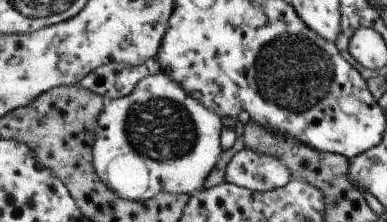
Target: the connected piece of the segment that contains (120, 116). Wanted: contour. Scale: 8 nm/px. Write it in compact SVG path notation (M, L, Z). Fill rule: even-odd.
M164 72L144 77L138 81L138 84L136 84L134 90L129 95L112 100L112 103L108 107L103 108L99 114L95 130L96 138L93 141L94 170L100 177L100 180L106 184L112 192L115 192L119 197L131 201L144 202L160 192L170 192L175 195L188 195L190 197L194 192L205 188L208 173L215 167L217 160L220 158L220 153L223 151L222 146L220 146L220 137L224 126L220 119L221 118L215 112L207 109L203 104L200 104L199 100L196 100L187 92L184 92L184 89L167 74L164 74Z

